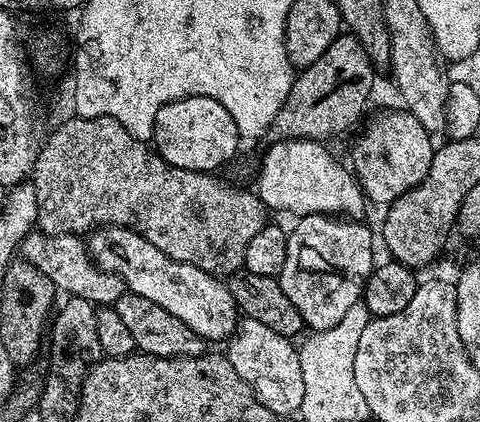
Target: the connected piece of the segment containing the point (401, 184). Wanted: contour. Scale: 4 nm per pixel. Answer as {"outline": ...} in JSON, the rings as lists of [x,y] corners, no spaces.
{"outline":[[[405,108],[390,109],[387,113],[378,113],[370,122],[365,122],[366,130],[358,137],[354,145],[354,165],[352,172],[358,179],[358,185],[362,188],[362,196],[366,198],[371,206],[382,205],[388,207],[400,195],[412,191],[428,175],[428,167],[432,167],[432,159],[436,148],[435,138],[426,130],[424,123],[416,119],[416,115],[407,113]]]}

